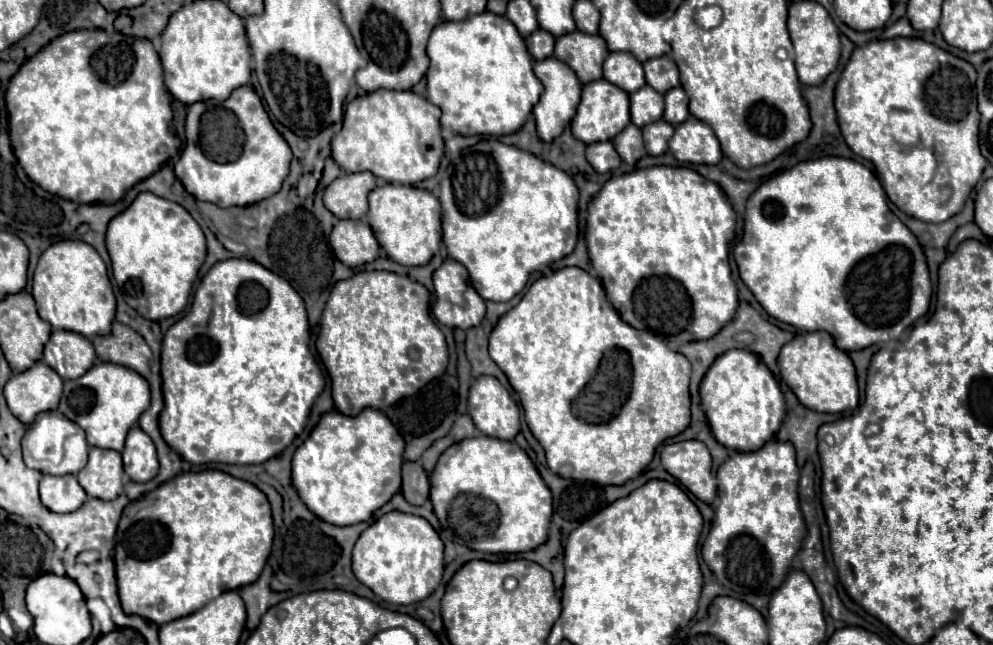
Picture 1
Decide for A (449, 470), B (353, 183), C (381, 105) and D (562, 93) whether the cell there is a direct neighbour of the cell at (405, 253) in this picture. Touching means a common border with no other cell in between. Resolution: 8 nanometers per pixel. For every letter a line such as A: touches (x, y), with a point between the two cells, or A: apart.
A: apart
B: touches (368, 201)
C: touches (400, 183)
D: apart

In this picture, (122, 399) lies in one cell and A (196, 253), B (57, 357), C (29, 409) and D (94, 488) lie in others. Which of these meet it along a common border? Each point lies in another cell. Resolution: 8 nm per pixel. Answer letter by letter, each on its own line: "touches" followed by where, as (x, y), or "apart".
A: apart
B: touches (82, 374)
C: touches (61, 395)
D: touches (105, 448)

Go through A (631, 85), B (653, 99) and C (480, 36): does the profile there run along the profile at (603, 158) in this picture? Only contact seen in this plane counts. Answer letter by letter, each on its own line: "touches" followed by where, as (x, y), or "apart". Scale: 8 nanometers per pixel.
A: apart
B: apart
C: apart

